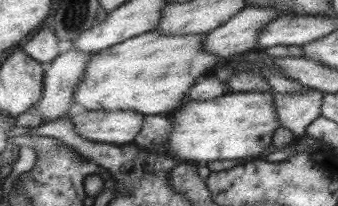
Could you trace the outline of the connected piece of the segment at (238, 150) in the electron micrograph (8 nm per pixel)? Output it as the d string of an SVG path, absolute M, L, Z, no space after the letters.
M265 91L231 92L227 95L209 101L193 101L188 99L186 105L177 113L171 115L175 119L175 125L167 143L167 151L175 159L183 159L185 162L197 162L205 164L216 159L247 159L247 157L261 156L267 147L273 144L275 131L282 127L279 120L278 106L275 104L276 93Z

